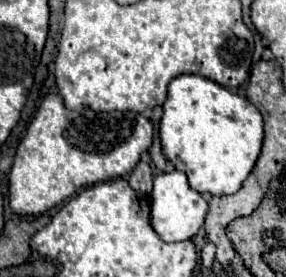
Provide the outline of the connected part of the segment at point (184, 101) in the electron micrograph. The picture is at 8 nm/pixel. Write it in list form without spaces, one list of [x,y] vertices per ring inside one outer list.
[[[178,75],[168,85],[164,101],[164,113],[160,119],[160,143],[162,153],[174,167],[186,173],[188,183],[198,193],[232,195],[236,193],[248,173],[252,171],[264,139],[264,121],[260,111],[244,97],[230,93],[226,87],[202,77],[202,75]]]

